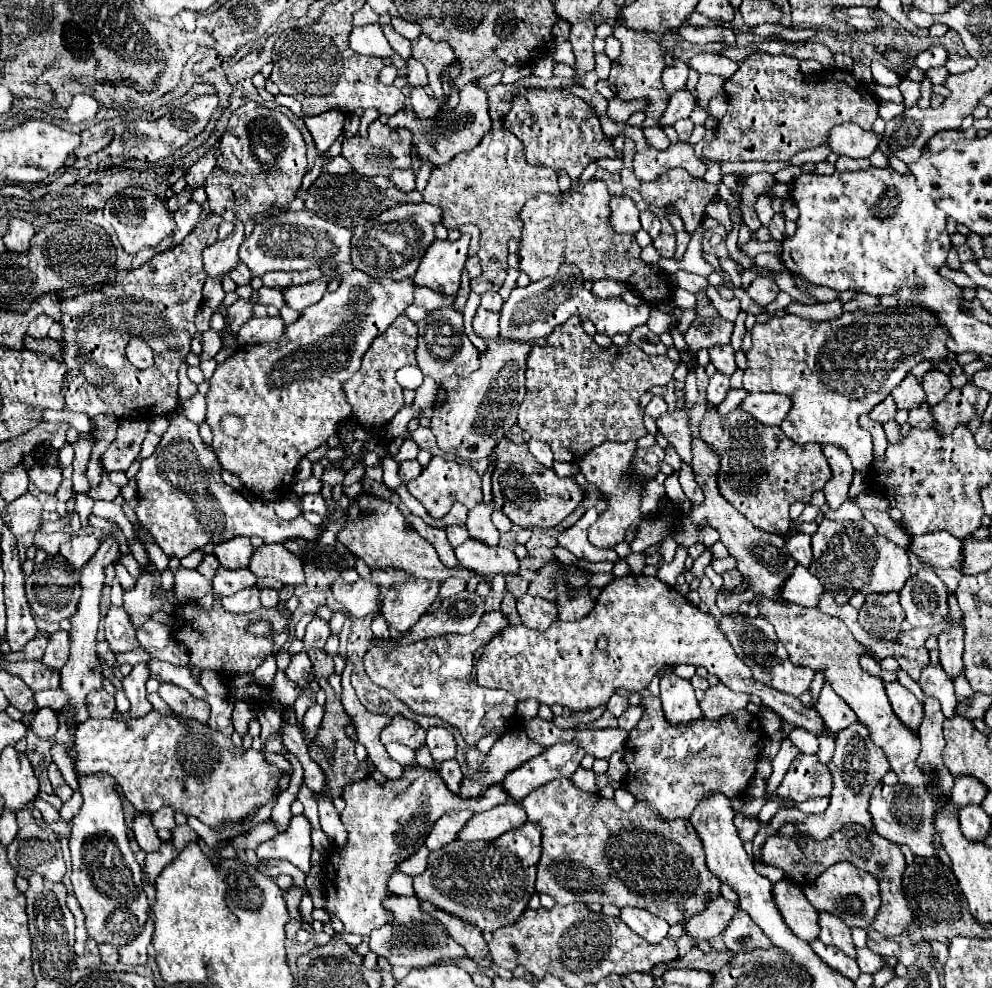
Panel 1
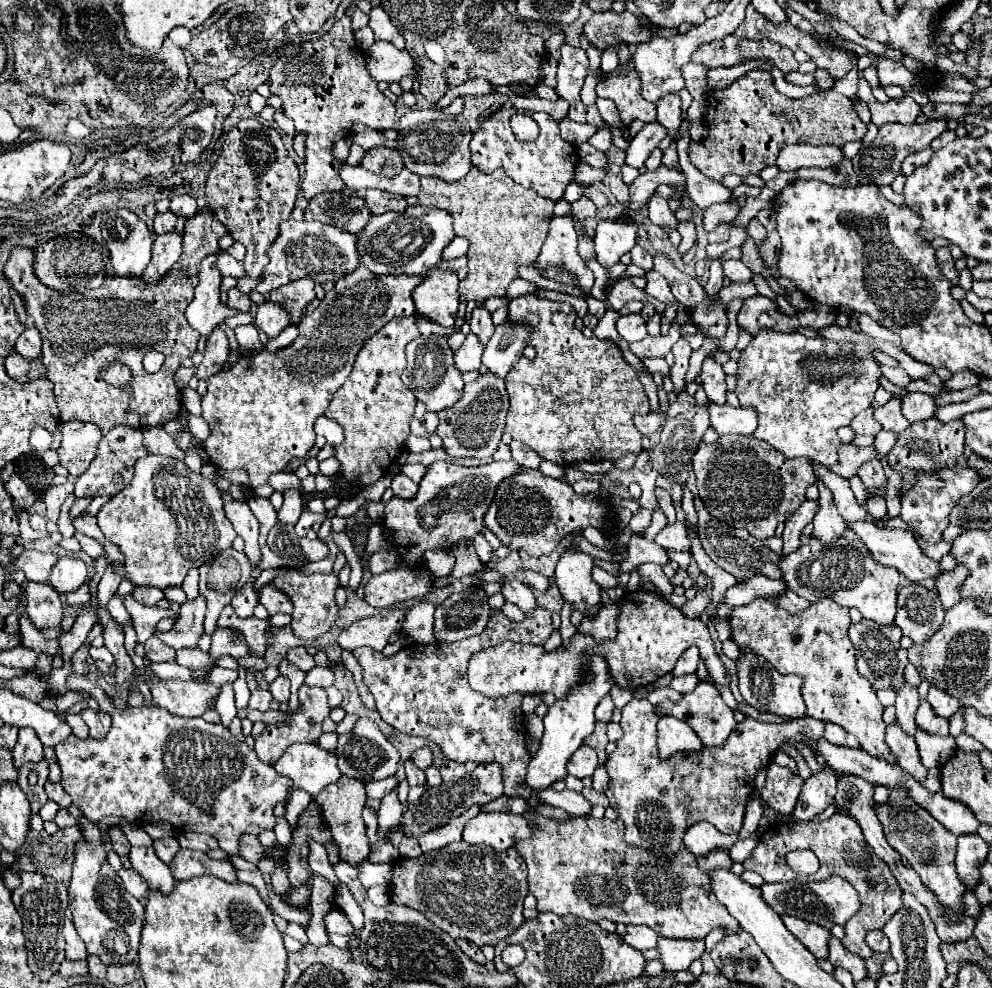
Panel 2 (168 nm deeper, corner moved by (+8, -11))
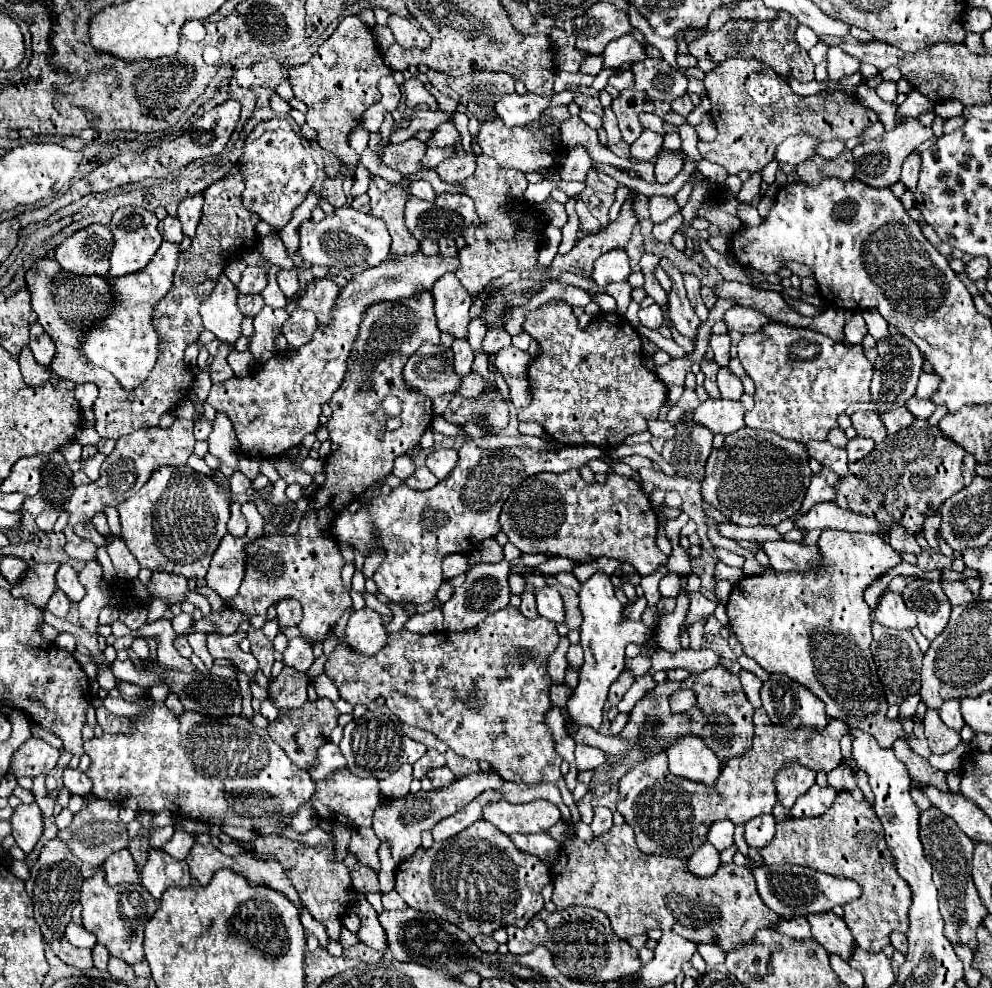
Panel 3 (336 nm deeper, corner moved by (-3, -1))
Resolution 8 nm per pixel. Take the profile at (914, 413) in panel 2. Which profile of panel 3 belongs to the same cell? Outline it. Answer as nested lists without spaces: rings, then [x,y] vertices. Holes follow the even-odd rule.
[[[911,398],[907,400],[905,408],[915,416],[915,418],[929,418],[935,412],[935,404],[931,404],[931,400],[921,400],[921,398]]]

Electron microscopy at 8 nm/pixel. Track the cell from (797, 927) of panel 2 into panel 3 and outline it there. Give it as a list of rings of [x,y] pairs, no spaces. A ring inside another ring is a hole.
[[[833,912],[827,914],[811,914],[807,916],[811,924],[811,934],[813,938],[829,952],[837,954],[843,960],[849,960],[849,956],[855,950],[855,938],[843,918],[835,916]]]

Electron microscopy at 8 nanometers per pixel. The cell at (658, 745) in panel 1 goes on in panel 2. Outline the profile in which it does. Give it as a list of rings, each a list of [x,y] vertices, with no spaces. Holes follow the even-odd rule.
[[[630,700],[622,708],[620,726],[624,736],[616,742],[616,750],[606,762],[610,774],[606,796],[626,824],[628,844],[652,850],[660,858],[672,858],[682,844],[684,830],[702,820],[716,824],[722,834],[738,832],[748,796],[754,792],[754,776],[770,762],[772,752],[788,740],[804,742],[812,748],[824,732],[824,724],[810,716],[782,724],[764,724],[746,716],[722,746],[704,746],[696,754],[674,754],[662,760],[656,746],[656,722],[656,708],[648,700]],[[658,806],[666,810],[668,824],[658,824]]]

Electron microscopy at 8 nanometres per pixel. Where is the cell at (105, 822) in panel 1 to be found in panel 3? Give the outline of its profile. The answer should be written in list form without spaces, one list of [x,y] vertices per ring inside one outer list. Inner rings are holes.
[[[95,872],[93,878],[85,880],[81,888],[81,906],[83,906],[83,928],[95,934],[97,942],[107,946],[109,954],[125,960],[127,964],[137,964],[145,958],[143,954],[143,930],[147,920],[155,914],[157,902],[149,896],[141,884],[119,884],[109,886],[103,880],[103,872]]]

